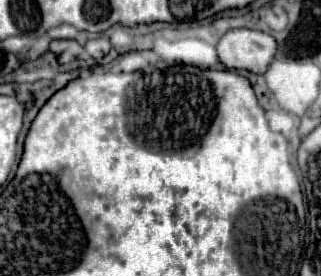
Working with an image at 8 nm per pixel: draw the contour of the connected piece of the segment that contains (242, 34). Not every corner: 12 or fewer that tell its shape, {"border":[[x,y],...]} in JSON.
{"border":[[230,29],[216,45],[226,69],[264,73],[276,53],[268,33]]}

